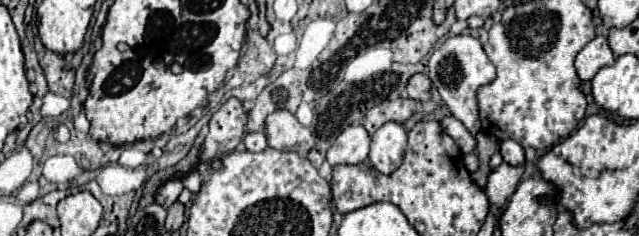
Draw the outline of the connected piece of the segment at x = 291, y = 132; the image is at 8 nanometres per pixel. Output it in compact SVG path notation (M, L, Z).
M275 110L265 120L265 136L267 144L275 150L293 150L301 156L307 156L313 148L315 140L299 120L287 110Z

